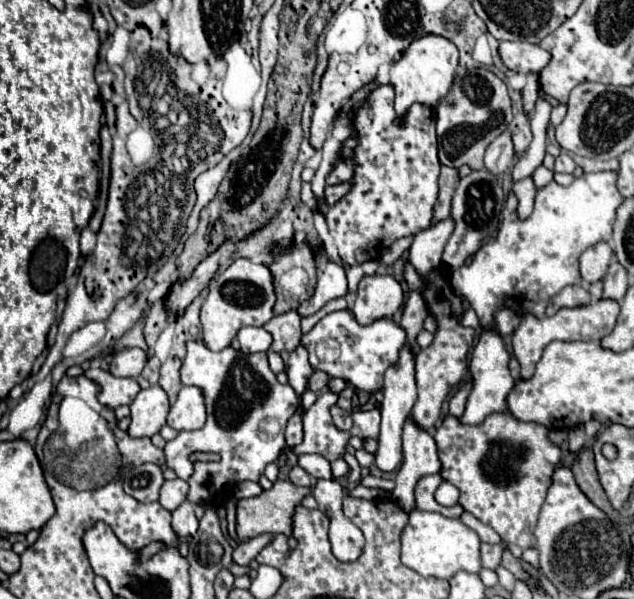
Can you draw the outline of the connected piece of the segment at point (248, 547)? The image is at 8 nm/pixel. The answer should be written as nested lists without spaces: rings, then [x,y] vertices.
[[[258,535],[258,537],[254,537],[254,539],[242,541],[242,543],[234,549],[234,553],[232,553],[234,563],[246,567],[270,541],[272,541],[272,535]]]

